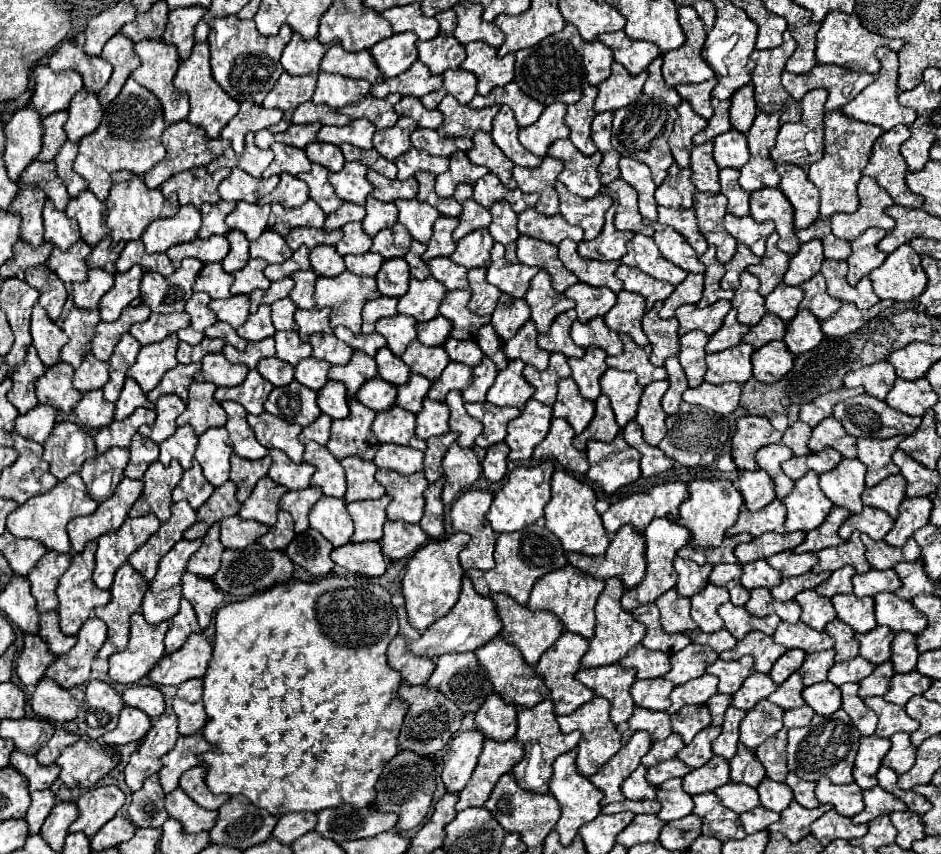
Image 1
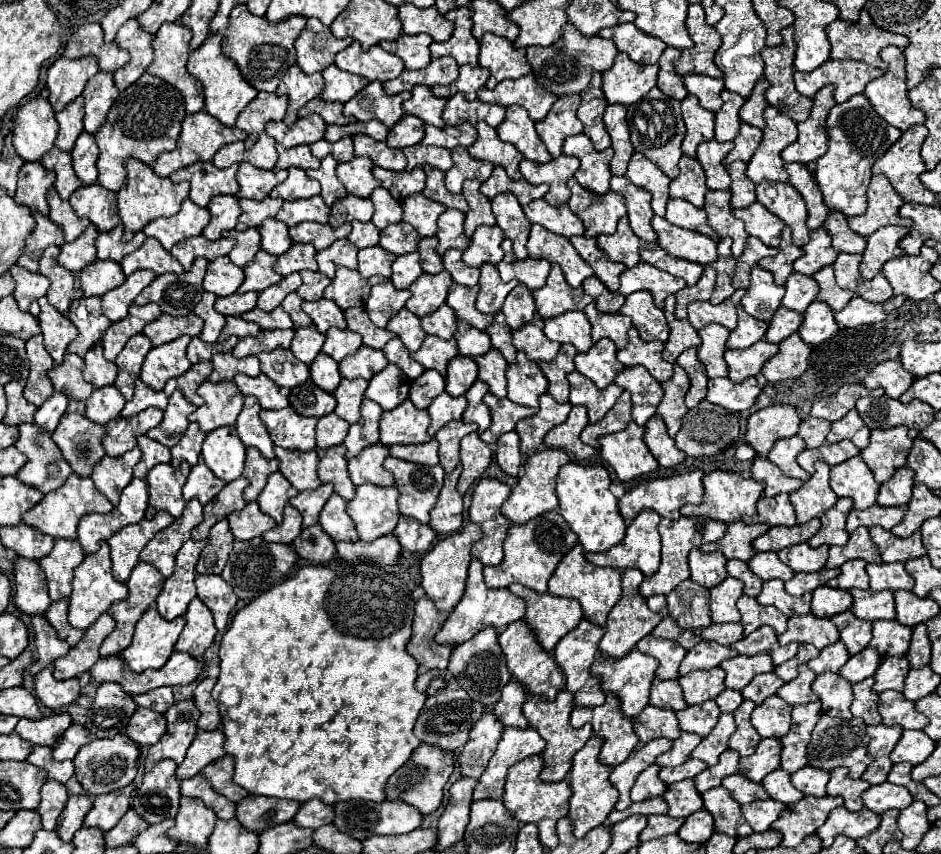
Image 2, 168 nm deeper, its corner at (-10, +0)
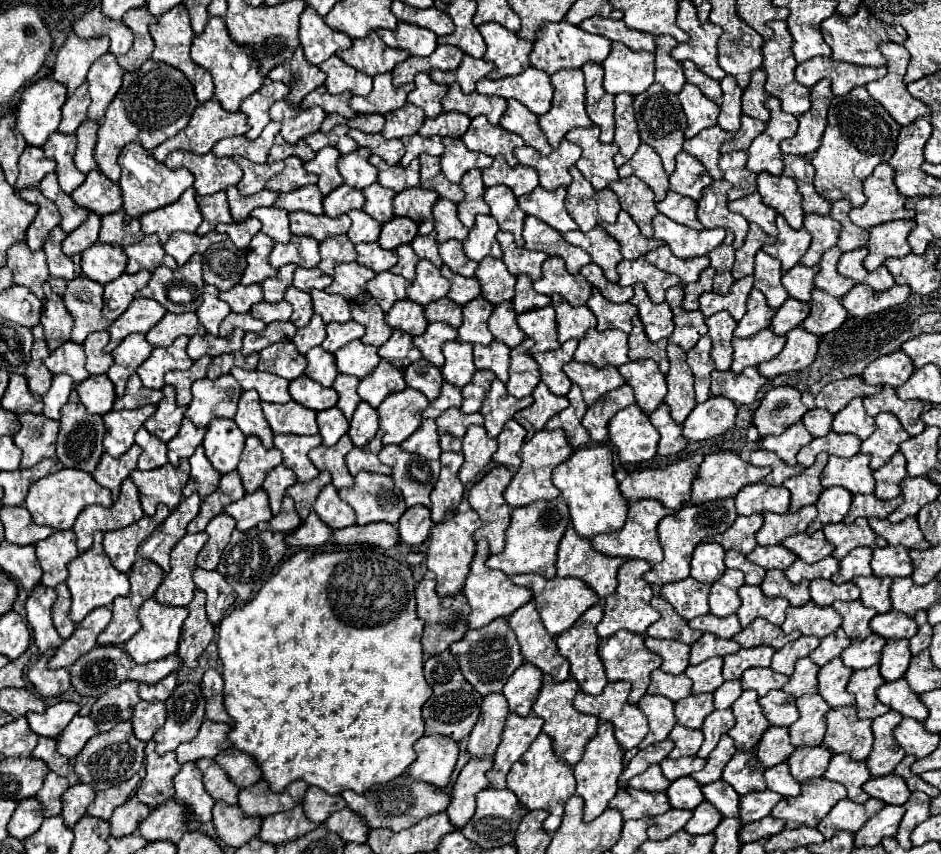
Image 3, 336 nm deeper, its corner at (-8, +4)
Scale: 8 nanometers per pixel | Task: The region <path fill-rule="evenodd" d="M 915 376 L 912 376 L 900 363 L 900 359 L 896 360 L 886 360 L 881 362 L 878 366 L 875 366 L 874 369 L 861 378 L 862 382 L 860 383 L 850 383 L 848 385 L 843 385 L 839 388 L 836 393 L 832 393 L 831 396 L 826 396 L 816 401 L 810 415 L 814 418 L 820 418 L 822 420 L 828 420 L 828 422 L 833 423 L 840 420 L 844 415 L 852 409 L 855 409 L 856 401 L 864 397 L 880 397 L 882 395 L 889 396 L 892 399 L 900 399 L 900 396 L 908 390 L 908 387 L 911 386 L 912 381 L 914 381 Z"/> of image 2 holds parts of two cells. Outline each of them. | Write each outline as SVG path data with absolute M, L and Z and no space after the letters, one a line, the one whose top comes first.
M900 359L886 360L861 378L862 383L869 389L884 389L885 396L900 399L914 381L912 376L900 363Z
M862 382L845 384L831 396L816 401L809 414L814 418L828 420L830 423L837 422L849 410L855 409L858 399L882 395L885 395L884 389L869 389Z

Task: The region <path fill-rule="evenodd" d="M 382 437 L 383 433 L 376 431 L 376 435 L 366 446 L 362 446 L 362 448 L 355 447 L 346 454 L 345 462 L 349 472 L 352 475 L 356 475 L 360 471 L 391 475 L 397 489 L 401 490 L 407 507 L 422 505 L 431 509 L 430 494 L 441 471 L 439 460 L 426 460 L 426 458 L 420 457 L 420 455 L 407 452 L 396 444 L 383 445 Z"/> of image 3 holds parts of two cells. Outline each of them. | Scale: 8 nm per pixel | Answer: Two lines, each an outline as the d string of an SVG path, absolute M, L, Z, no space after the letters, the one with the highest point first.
M376 431L376 435L366 446L362 446L362 448L355 447L346 454L345 462L352 475L356 475L360 471L391 475L390 467L382 464L378 458L378 453L383 448L382 437L383 433Z
M396 444L383 445L383 448L378 453L378 458L382 464L390 467L391 478L393 478L397 489L401 490L407 507L422 505L431 509L430 494L441 471L439 460L426 460L426 458L420 457L420 455L407 452Z

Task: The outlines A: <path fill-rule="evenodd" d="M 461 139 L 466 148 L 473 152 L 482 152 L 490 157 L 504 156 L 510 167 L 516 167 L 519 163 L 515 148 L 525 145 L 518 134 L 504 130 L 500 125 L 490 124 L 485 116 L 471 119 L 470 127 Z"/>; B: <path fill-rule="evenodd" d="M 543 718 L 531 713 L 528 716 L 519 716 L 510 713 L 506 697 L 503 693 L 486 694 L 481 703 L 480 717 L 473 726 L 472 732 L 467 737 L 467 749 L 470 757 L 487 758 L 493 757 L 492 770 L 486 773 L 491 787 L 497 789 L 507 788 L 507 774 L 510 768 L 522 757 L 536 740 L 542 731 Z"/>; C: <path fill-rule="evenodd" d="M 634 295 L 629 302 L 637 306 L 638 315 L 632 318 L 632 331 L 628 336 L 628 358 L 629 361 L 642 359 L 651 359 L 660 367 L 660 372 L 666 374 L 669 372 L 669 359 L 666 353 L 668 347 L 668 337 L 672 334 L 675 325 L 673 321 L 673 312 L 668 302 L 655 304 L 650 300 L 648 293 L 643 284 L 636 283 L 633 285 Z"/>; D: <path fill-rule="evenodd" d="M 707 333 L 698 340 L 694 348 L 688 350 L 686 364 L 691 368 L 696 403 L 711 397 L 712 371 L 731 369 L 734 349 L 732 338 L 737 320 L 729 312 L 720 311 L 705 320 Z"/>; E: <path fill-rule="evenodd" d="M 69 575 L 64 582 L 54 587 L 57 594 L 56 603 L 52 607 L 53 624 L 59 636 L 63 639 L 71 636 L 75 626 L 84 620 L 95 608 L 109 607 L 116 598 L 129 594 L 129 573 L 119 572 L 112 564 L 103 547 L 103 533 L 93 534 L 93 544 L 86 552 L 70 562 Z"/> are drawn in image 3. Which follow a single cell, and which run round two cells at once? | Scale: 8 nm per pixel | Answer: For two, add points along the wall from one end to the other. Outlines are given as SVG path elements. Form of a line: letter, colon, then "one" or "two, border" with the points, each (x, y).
A: one
B: two, border (509, 712), (504, 722), (499, 743), (492, 754), (493, 756)
C: two, border (638, 314), (644, 333), (651, 341), (666, 339)
D: two, border (707, 332), (711, 340), (710, 355), (715, 368)
E: two, border (65, 581), (70, 594), (68, 615), (76, 624)

